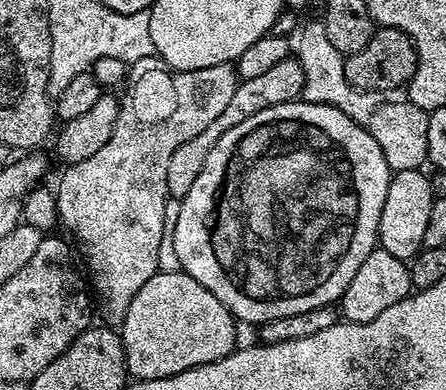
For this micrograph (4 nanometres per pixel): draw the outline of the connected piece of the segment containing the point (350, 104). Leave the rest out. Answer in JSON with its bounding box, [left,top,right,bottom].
[296,20,385,125]

